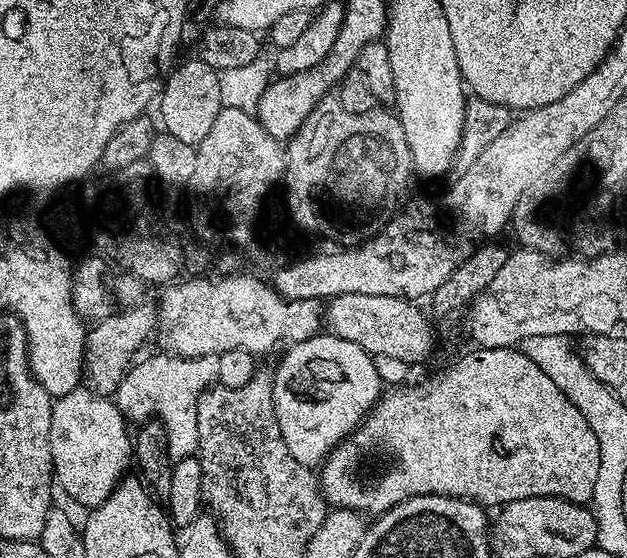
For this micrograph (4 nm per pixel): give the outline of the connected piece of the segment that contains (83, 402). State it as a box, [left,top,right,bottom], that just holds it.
[50,388,132,508]

